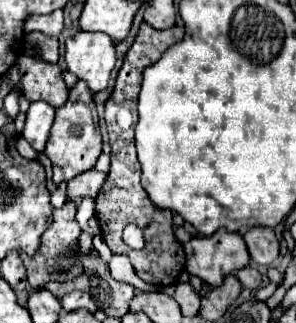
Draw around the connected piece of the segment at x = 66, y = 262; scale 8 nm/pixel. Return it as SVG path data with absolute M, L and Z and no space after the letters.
M68 201L64 207L56 209L56 221L48 227L48 231L42 235L42 245L36 251L34 257L28 257L24 251L20 253L20 259L28 271L28 283L36 287L44 287L50 281L72 281L78 273L84 271L84 265L78 257L78 237L82 229L76 221L76 203Z

